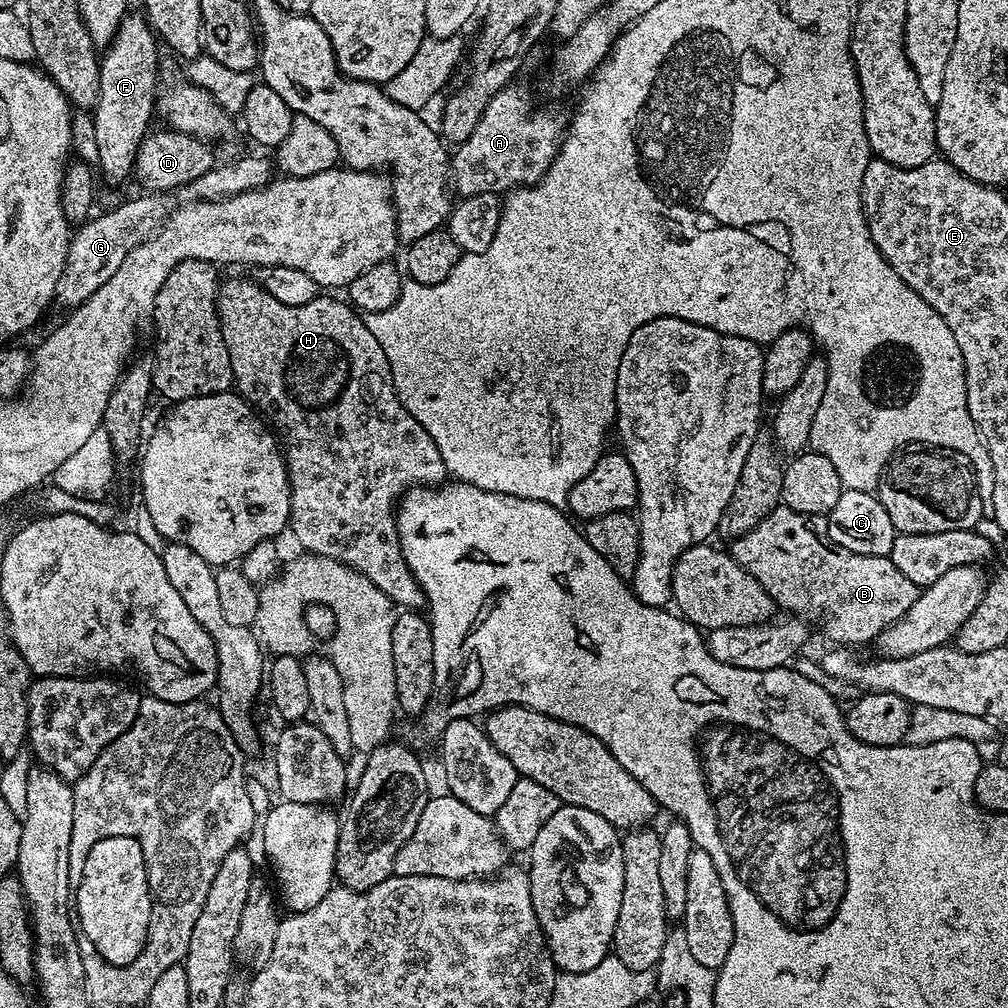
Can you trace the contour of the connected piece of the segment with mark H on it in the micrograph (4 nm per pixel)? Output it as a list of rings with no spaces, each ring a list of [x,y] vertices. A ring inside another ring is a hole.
[[[225,279],[220,285],[216,298],[216,313],[220,319],[222,338],[230,354],[234,388],[271,425],[278,437],[278,443],[284,454],[284,464],[288,468],[288,485],[292,503],[290,532],[296,535],[297,542],[304,547],[301,549],[314,556],[328,556],[332,560],[342,562],[348,568],[353,568],[358,574],[370,578],[370,582],[374,582],[374,586],[378,586],[382,594],[392,599],[397,609],[420,610],[426,604],[424,592],[402,558],[400,535],[396,529],[396,510],[400,497],[408,489],[445,483],[446,469],[442,462],[442,454],[438,454],[438,446],[434,446],[434,438],[430,438],[430,434],[422,430],[422,426],[408,413],[406,406],[398,398],[390,362],[386,362],[386,353],[382,351],[382,346],[378,346],[378,338],[374,338],[374,334],[370,334],[370,330],[365,326],[364,316],[354,310],[351,303],[343,299],[342,301],[331,300],[328,296],[331,295],[317,295],[316,299],[306,302],[306,306],[286,306],[286,302],[278,302],[278,298],[269,294],[257,281],[255,284],[252,280],[227,281]]]

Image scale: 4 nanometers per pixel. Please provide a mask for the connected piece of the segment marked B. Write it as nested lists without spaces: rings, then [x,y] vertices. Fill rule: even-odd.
[[[785,506],[776,507],[769,516],[762,518],[762,522],[758,522],[758,526],[754,526],[754,530],[731,541],[730,554],[754,578],[758,578],[762,590],[770,594],[777,609],[784,608],[780,610],[809,621],[820,620],[825,634],[836,646],[857,646],[867,640],[868,643],[875,641],[883,628],[888,628],[907,614],[921,594],[918,585],[910,582],[910,578],[894,566],[891,558],[854,554],[854,550],[846,550],[830,538],[825,517],[799,513]]]

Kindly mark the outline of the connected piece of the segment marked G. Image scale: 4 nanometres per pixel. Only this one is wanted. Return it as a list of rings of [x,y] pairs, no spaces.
[[[140,194],[137,200],[128,200],[110,212],[104,212],[101,216],[96,214],[83,221],[68,241],[66,266],[56,287],[55,303],[66,310],[85,304],[90,294],[94,294],[94,290],[98,290],[98,286],[102,286],[102,282],[106,282],[110,274],[126,262],[126,254],[148,239],[168,219],[170,207],[164,200],[167,199],[160,194]]]

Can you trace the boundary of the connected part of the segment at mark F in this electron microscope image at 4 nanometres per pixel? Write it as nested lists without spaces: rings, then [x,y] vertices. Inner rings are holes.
[[[129,14],[118,26],[110,47],[100,56],[100,93],[91,119],[99,153],[98,172],[112,184],[120,184],[133,175],[140,144],[150,132],[148,123],[154,117],[158,95],[156,71],[160,68],[156,42],[158,36],[148,20],[140,14]]]

